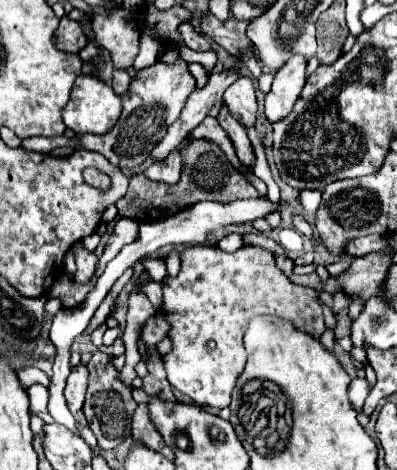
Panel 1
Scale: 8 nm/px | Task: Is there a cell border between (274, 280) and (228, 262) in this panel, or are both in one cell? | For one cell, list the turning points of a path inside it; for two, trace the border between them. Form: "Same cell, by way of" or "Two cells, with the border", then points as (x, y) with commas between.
Same cell, by way of (254, 267)

